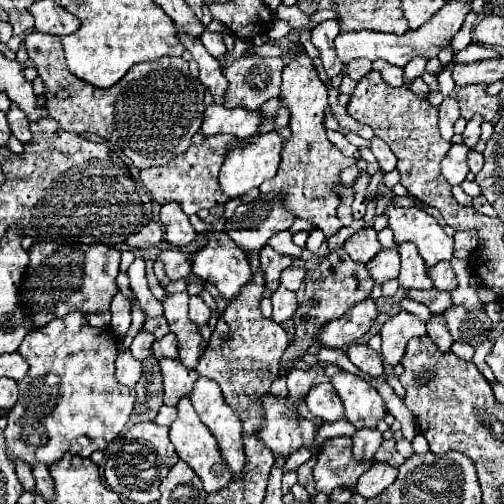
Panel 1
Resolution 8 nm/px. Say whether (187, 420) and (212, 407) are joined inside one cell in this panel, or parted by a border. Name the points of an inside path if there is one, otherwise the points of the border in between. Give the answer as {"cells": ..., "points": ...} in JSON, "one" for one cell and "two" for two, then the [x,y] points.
{"cells":"two","points":[[190,397],[195,413],[218,441],[222,458],[230,467],[233,479]]}

